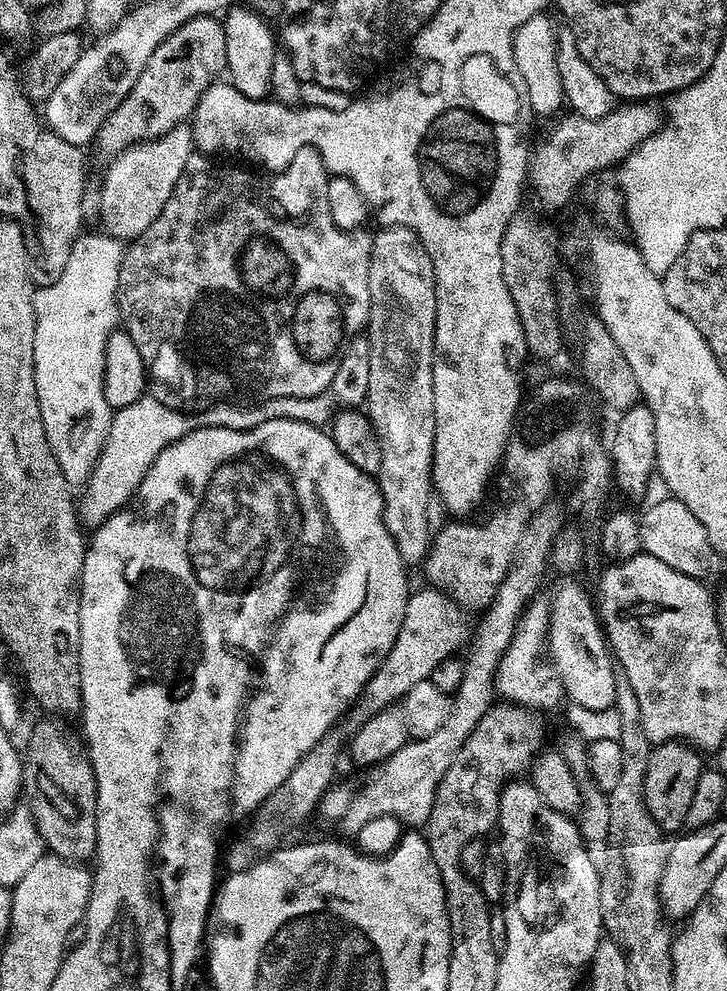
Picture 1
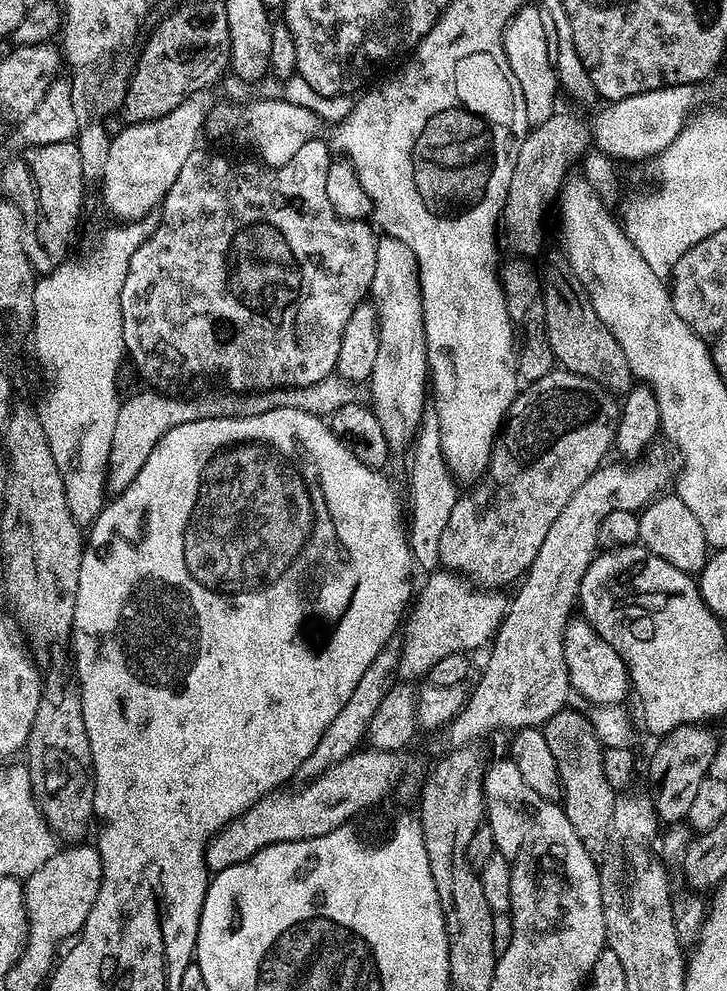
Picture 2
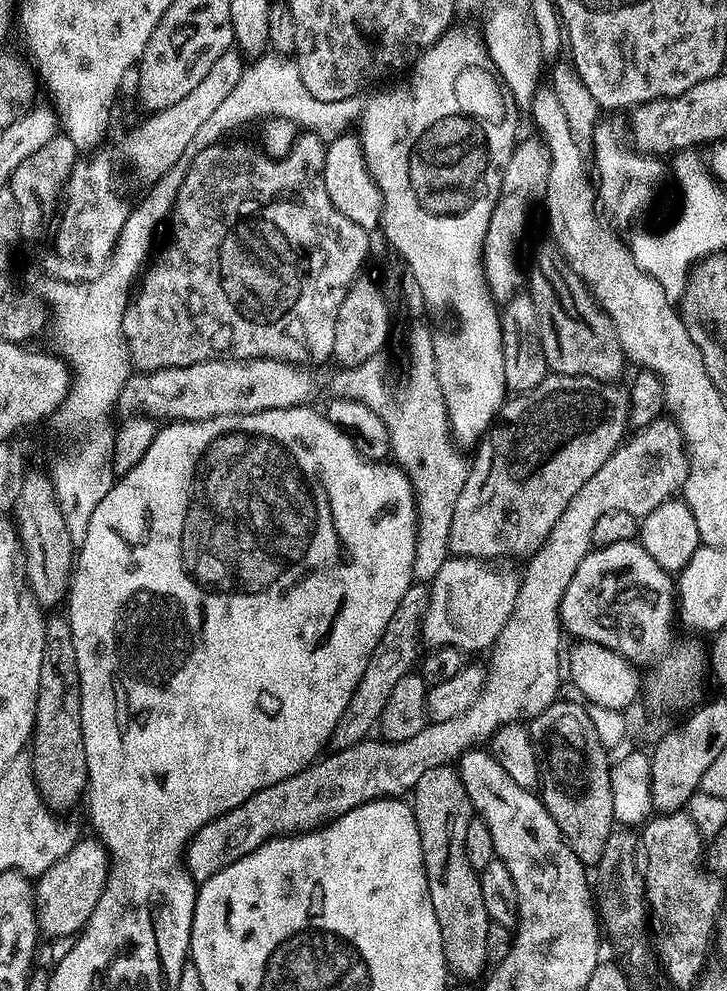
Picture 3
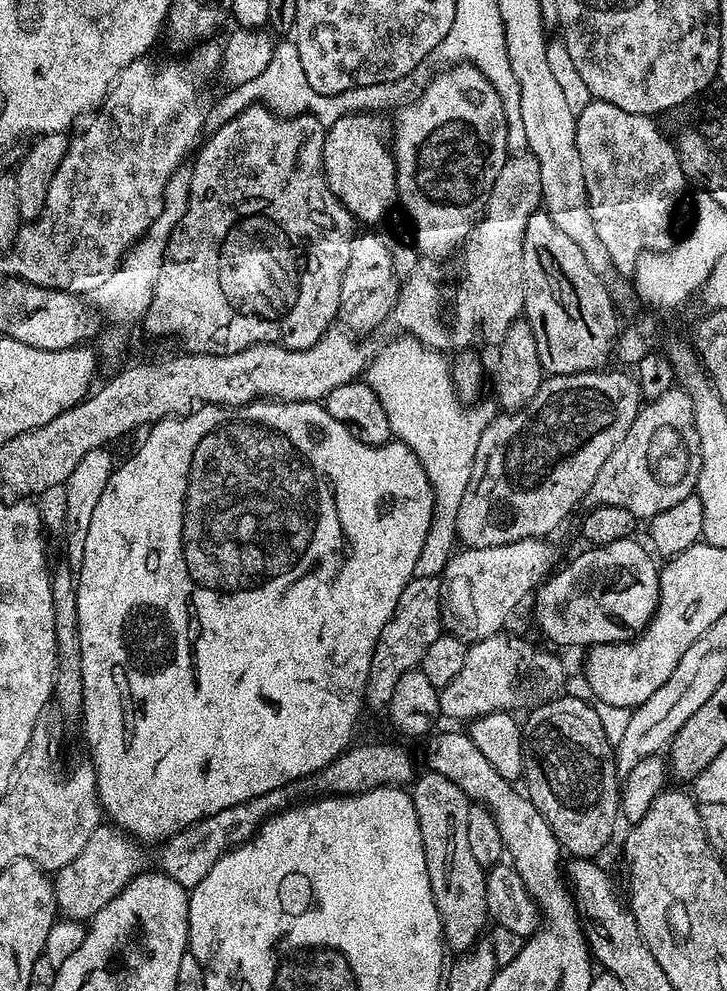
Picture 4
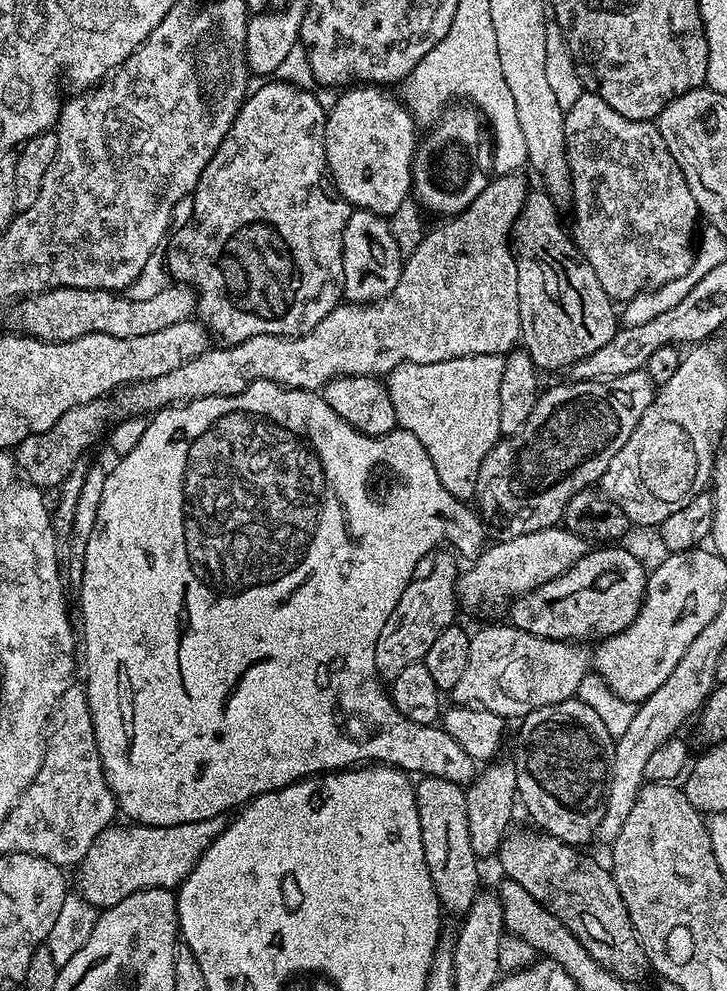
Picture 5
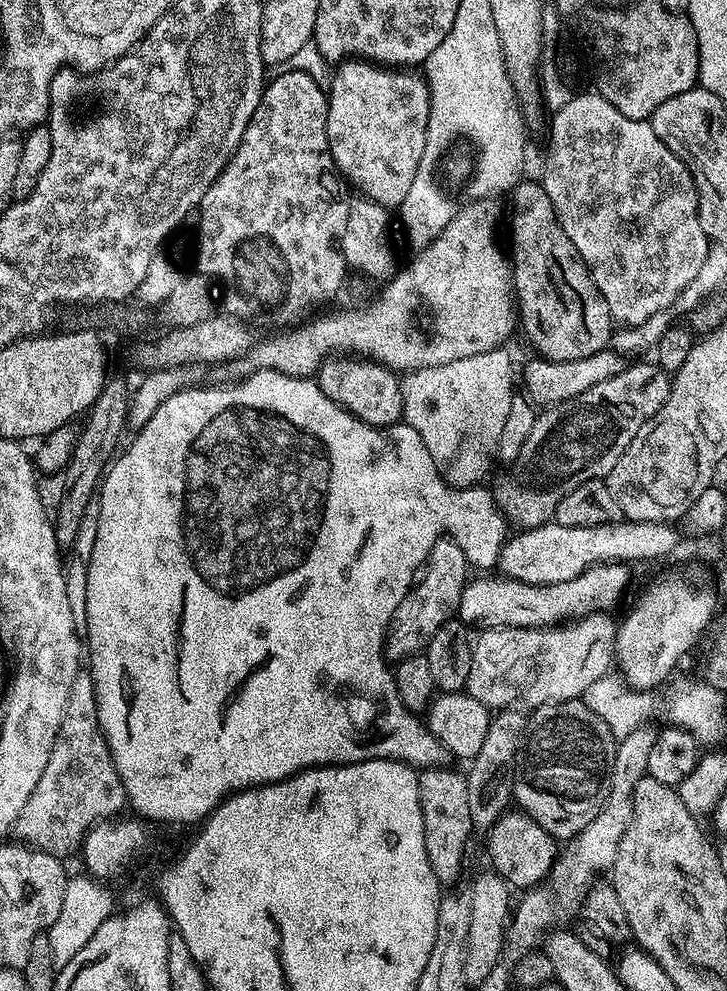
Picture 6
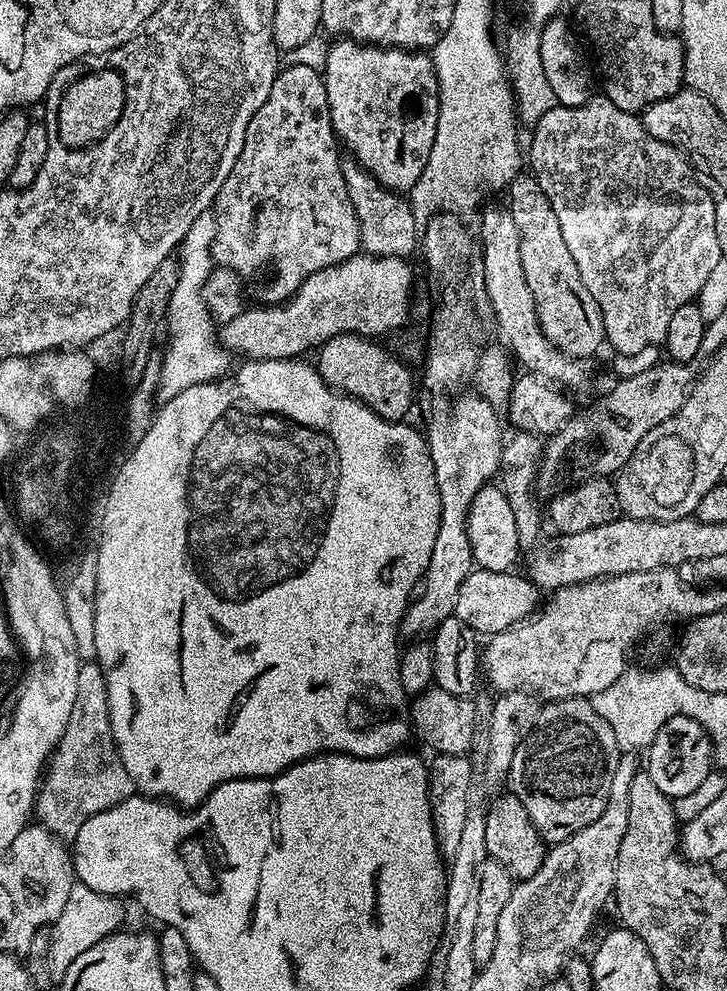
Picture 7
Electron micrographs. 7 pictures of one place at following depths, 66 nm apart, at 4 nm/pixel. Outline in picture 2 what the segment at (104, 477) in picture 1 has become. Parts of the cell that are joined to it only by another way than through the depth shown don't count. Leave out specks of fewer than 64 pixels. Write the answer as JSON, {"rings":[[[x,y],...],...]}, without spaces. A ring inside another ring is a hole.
{"rings":[[[333,374],[322,378],[322,382],[314,382],[310,386],[301,388],[280,386],[275,390],[267,391],[270,393],[266,396],[262,395],[262,392],[257,393],[258,396],[253,400],[242,401],[240,408],[232,400],[170,400],[166,396],[159,396],[156,392],[140,392],[129,400],[127,397],[118,410],[118,423],[114,426],[114,442],[110,442],[107,491],[115,494],[126,490],[126,486],[134,482],[138,470],[146,466],[146,458],[150,458],[150,450],[158,446],[158,442],[167,432],[182,426],[182,422],[194,422],[211,416],[238,416],[241,413],[253,416],[272,413],[276,408],[302,410],[306,414],[330,418],[342,406],[357,403],[361,399],[360,391],[357,385],[350,384],[346,378]]]}

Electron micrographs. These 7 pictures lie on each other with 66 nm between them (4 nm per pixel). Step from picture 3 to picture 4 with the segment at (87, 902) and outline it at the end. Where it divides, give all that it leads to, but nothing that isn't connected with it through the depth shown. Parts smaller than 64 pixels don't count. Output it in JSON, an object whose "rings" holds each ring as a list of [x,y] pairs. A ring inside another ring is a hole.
{"rings":[[[101,822],[98,830],[90,834],[82,854],[74,858],[65,868],[55,873],[56,907],[67,919],[81,922],[91,921],[92,917],[104,911],[117,894],[127,888],[135,876],[145,871],[145,845],[125,834],[111,822]]]}

